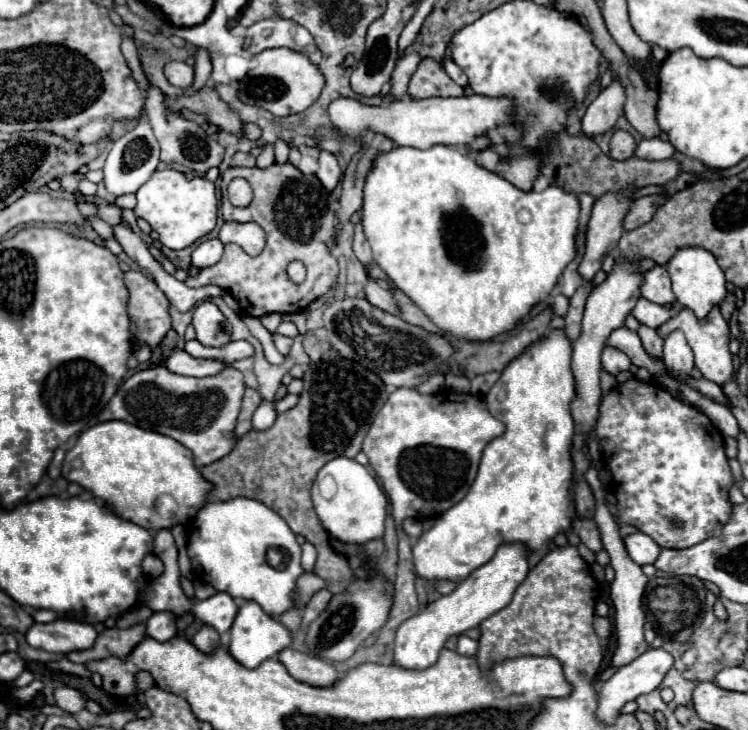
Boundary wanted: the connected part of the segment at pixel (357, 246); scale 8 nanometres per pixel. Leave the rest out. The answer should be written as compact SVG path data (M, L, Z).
M360 223L356 225L356 235L354 235L354 253L356 253L356 257L360 259L360 263L362 263L366 269L372 265L372 251L370 251L368 241L364 239L362 225L360 225Z

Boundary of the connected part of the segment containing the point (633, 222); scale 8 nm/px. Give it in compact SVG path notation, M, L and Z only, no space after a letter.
M648 195L648 197L636 199L636 201L632 203L632 207L630 207L626 219L624 219L624 229L626 229L626 231L632 231L632 229L638 229L638 227L642 227L644 223L648 223L664 201L666 201L664 195Z

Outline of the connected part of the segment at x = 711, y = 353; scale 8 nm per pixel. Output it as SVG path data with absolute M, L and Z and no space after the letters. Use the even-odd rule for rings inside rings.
M714 307L706 319L696 319L696 315L692 315L692 311L682 309L678 315L674 315L672 319L668 319L664 325L660 325L656 331L660 337L668 337L672 331L682 329L688 345L692 347L692 351L696 351L696 361L698 361L698 371L706 373L708 381L728 381L732 377L732 353L728 351L728 343L730 343L730 331L728 331L728 323L722 319L720 309Z

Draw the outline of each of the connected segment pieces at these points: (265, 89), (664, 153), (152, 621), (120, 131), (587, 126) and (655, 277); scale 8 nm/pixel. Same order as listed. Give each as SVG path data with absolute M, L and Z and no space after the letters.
M266 49L254 55L254 67L246 73L242 81L238 81L238 97L246 105L256 105L270 111L276 117L302 113L308 109L324 87L324 77L314 63L306 55L288 49Z
M660 137L642 139L636 149L636 157L642 159L670 159L674 153L676 153L674 145L670 141L662 141Z
M158 611L146 621L146 635L154 637L156 641L168 641L176 635L176 621L178 617L172 611Z
M120 119L120 121L116 121L116 123L112 125L110 141L116 141L116 139L120 139L124 133L132 131L136 125L138 125L138 119Z
M618 79L612 81L608 89L604 89L586 109L582 119L582 133L586 137L596 137L612 131L616 119L624 113L624 87Z
M660 265L646 271L644 285L642 285L642 297L646 297L652 303L674 303L676 297L670 287L668 271Z

